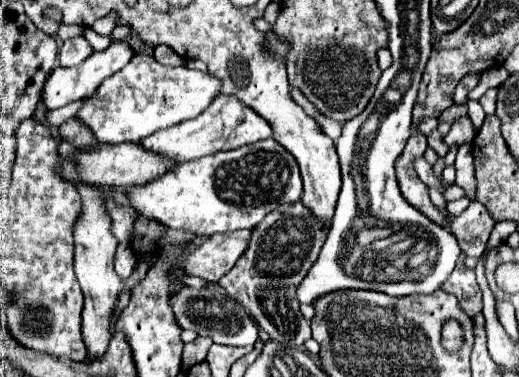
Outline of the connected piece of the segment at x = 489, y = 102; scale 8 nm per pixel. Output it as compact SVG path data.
M490 88L482 98L480 98L480 104L484 108L486 114L494 114L494 108L496 108L496 94L498 90L496 88Z

